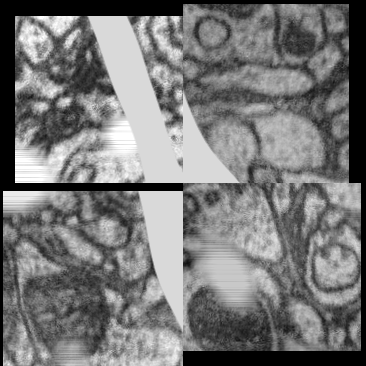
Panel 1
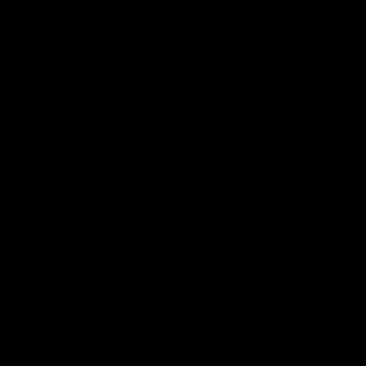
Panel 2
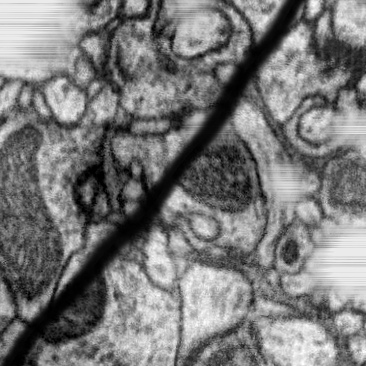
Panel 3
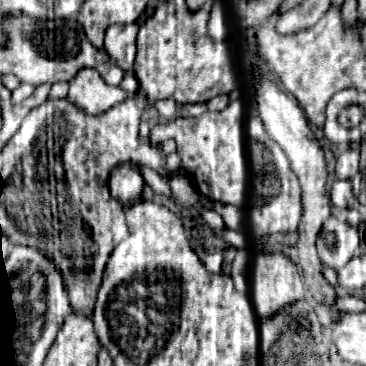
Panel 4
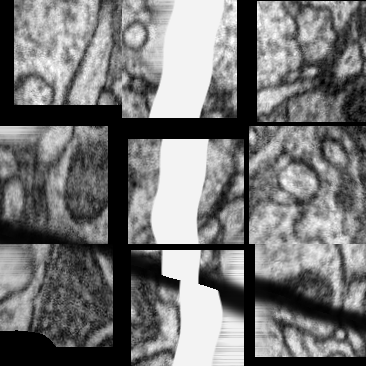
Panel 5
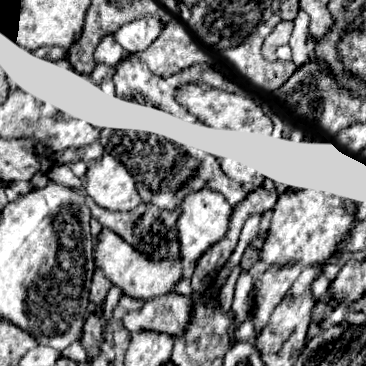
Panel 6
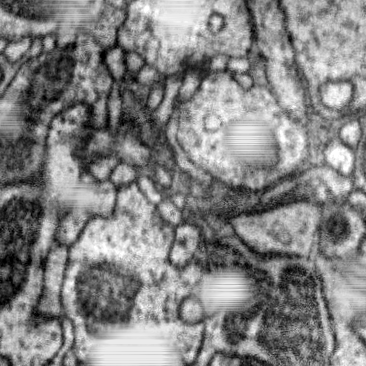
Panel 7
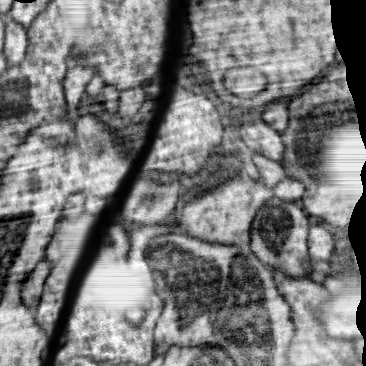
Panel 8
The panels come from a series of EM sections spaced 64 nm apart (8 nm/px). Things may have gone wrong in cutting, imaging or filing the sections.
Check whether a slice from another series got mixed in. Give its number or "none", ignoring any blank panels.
6

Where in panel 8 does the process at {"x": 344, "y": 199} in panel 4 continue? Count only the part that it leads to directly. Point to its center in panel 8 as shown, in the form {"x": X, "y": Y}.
{"x": 258, "y": 137}

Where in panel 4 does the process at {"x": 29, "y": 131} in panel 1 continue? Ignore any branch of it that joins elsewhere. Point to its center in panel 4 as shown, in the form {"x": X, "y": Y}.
{"x": 87, "y": 90}

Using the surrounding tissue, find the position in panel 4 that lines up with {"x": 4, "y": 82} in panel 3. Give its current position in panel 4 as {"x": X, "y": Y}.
{"x": 30, "y": 89}

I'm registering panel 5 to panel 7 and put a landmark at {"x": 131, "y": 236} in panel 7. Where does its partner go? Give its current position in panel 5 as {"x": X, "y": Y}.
{"x": 275, "y": 257}

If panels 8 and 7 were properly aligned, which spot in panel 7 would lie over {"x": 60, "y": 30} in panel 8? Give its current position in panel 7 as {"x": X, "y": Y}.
{"x": 115, "y": 8}

